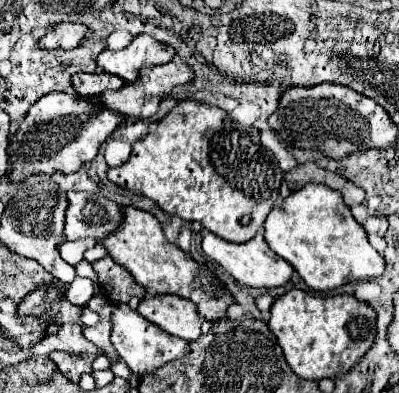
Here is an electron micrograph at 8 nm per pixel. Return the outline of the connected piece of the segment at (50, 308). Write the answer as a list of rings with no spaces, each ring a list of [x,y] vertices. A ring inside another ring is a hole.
[[[39,287],[31,295],[23,299],[19,305],[19,315],[35,315],[51,325],[59,325],[65,321],[79,321],[81,307],[71,305],[55,287]]]

